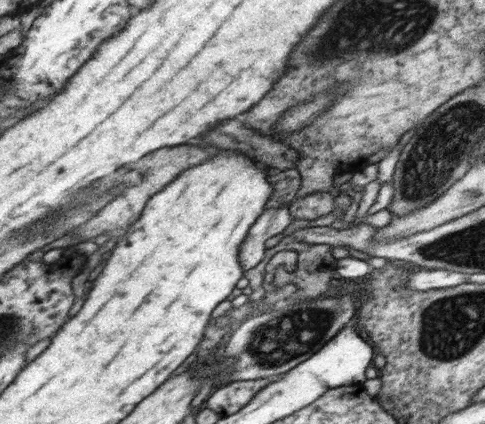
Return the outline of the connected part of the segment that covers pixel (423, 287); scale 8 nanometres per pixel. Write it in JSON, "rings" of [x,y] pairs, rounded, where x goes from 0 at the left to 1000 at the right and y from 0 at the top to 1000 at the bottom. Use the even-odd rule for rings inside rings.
{"rings":[[[856,634],[841,660],[841,684],[860,689],[893,684],[897,679],[926,679],[959,667],[963,646],[930,642],[913,634]]]}

